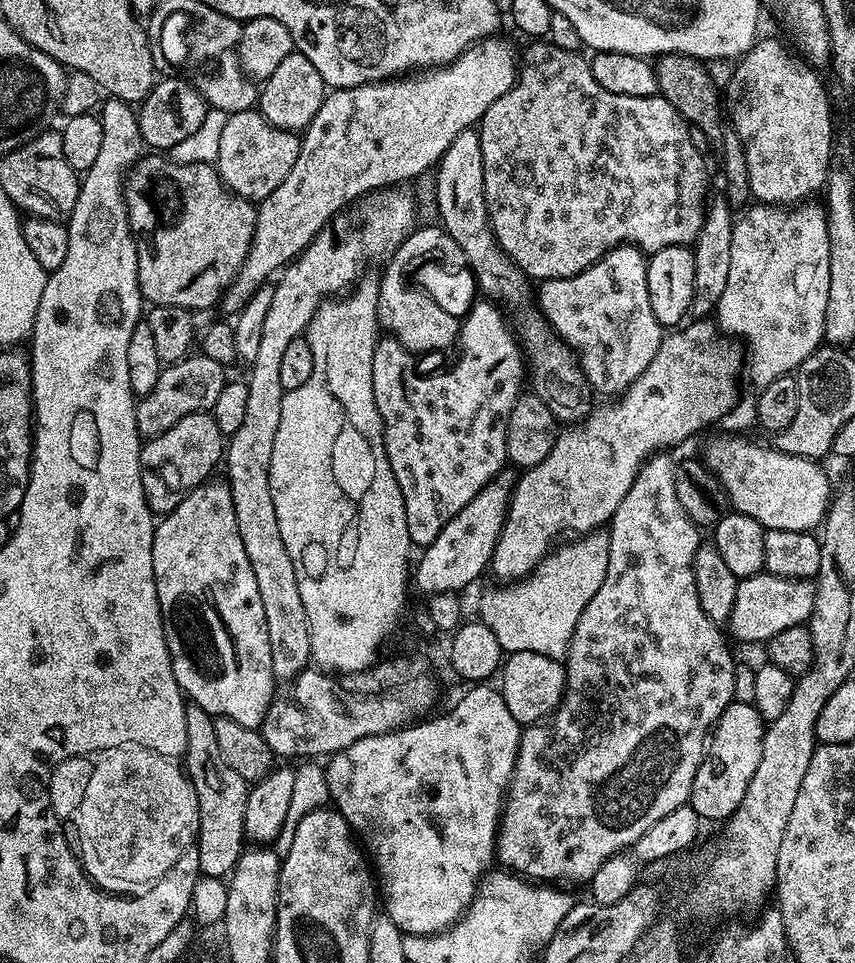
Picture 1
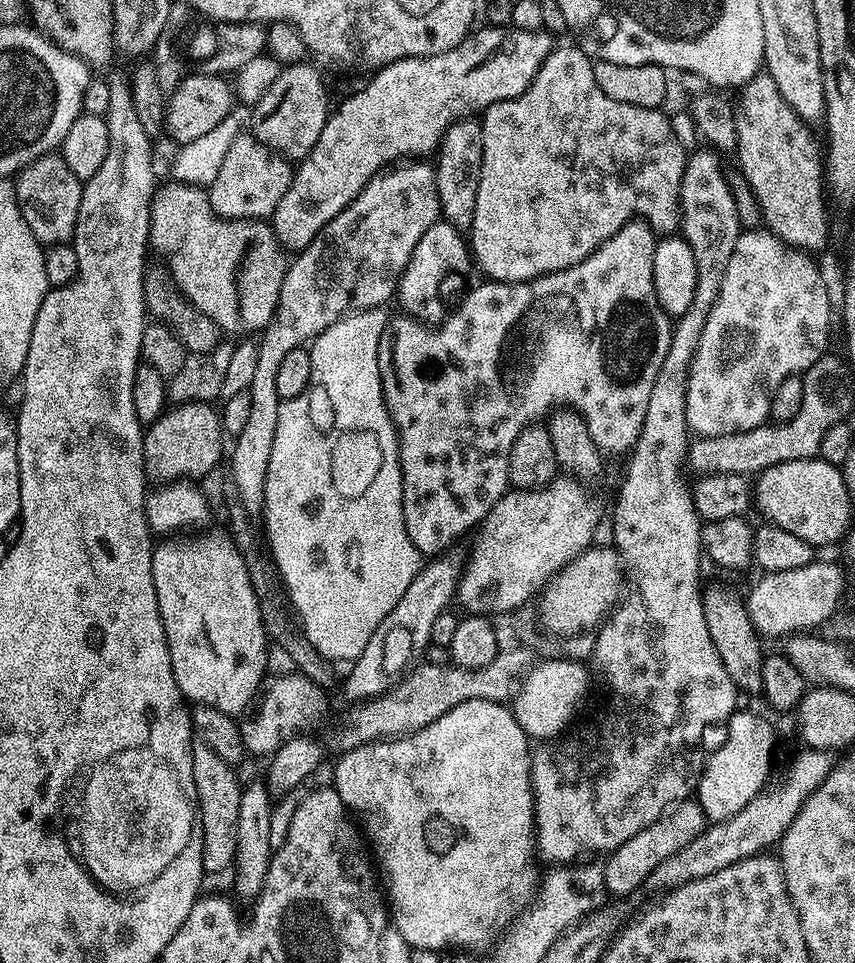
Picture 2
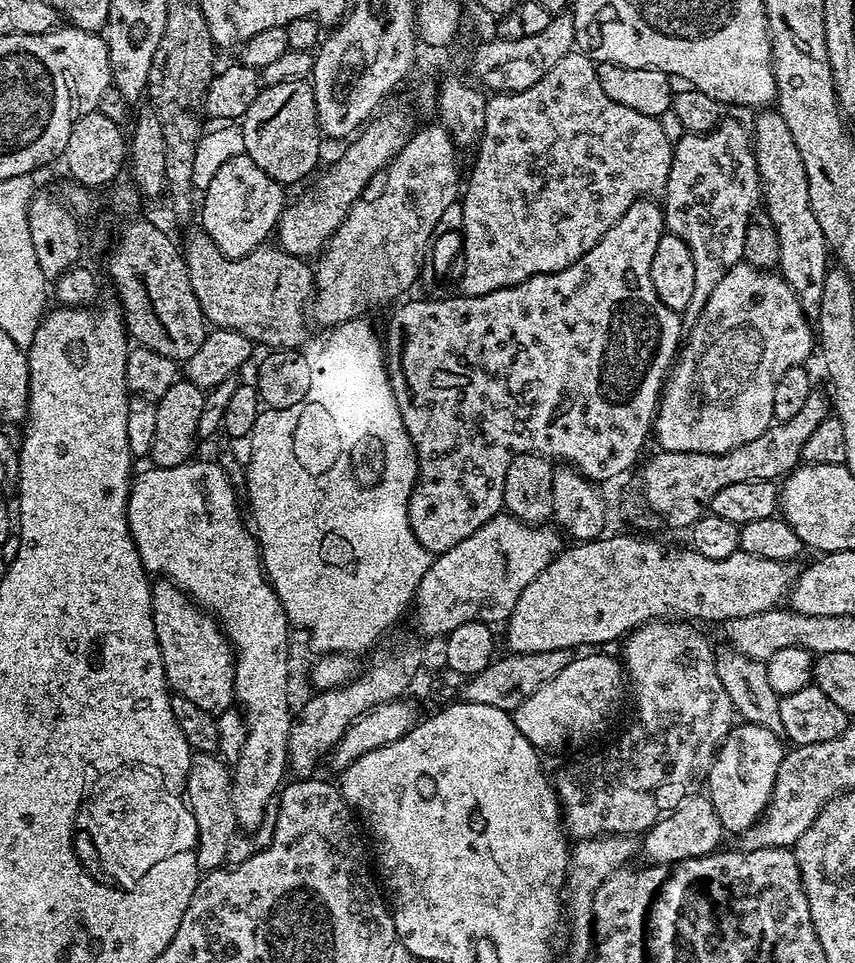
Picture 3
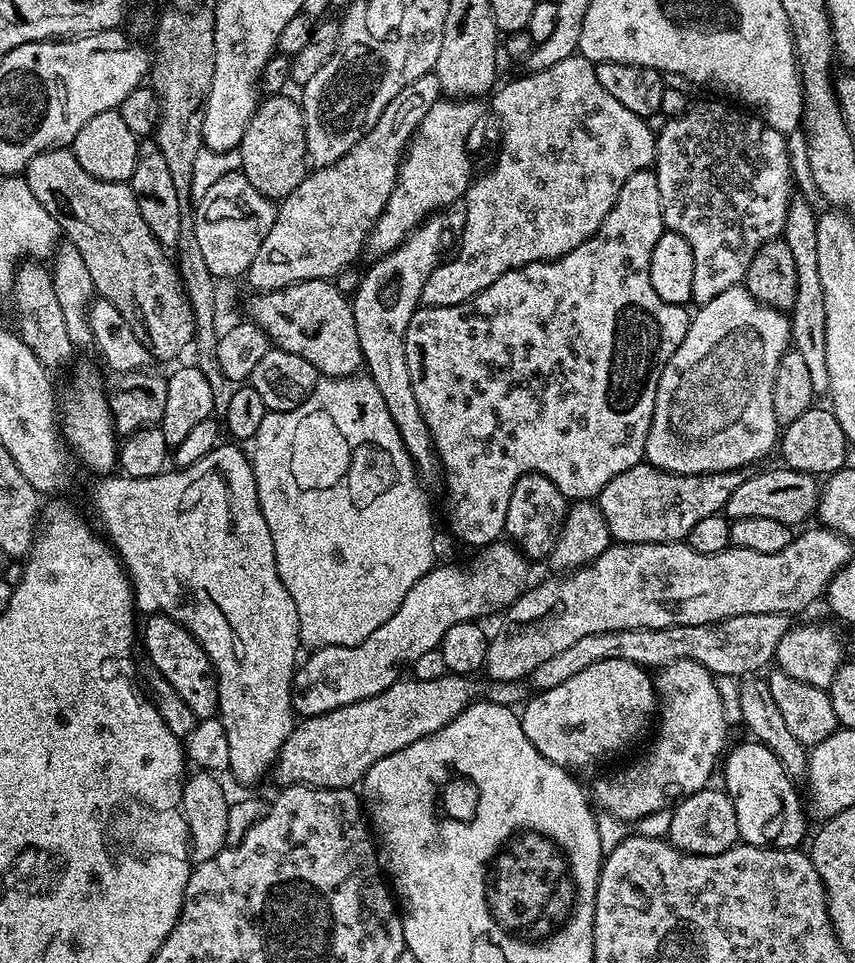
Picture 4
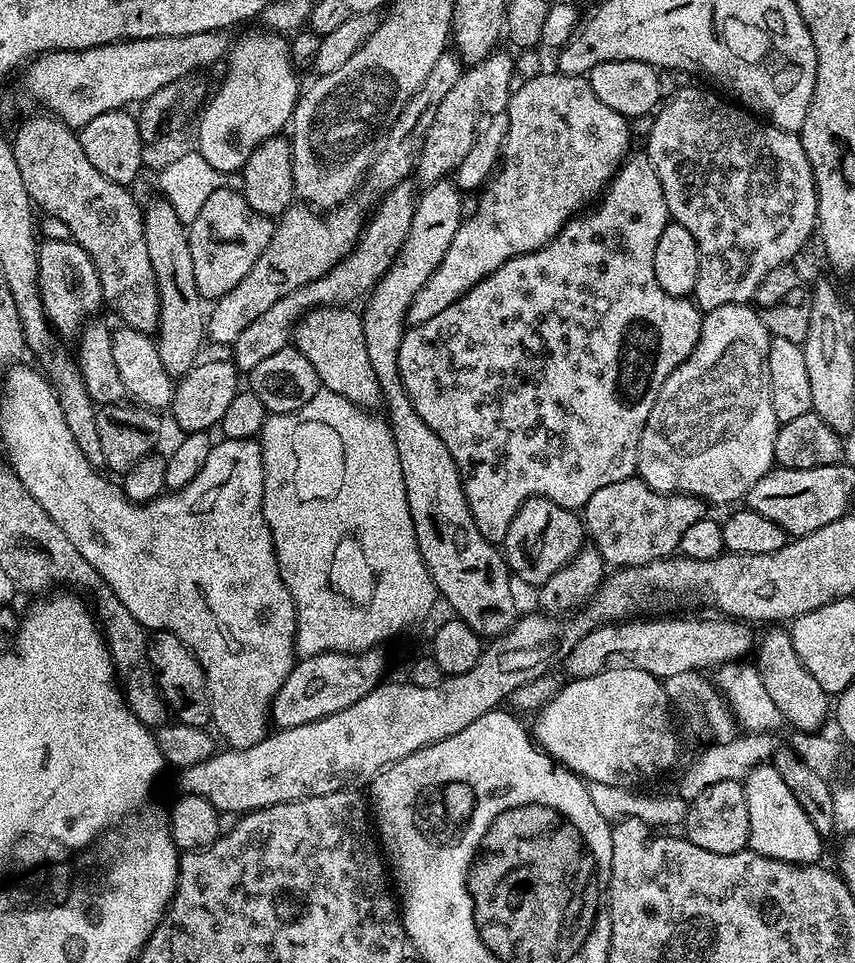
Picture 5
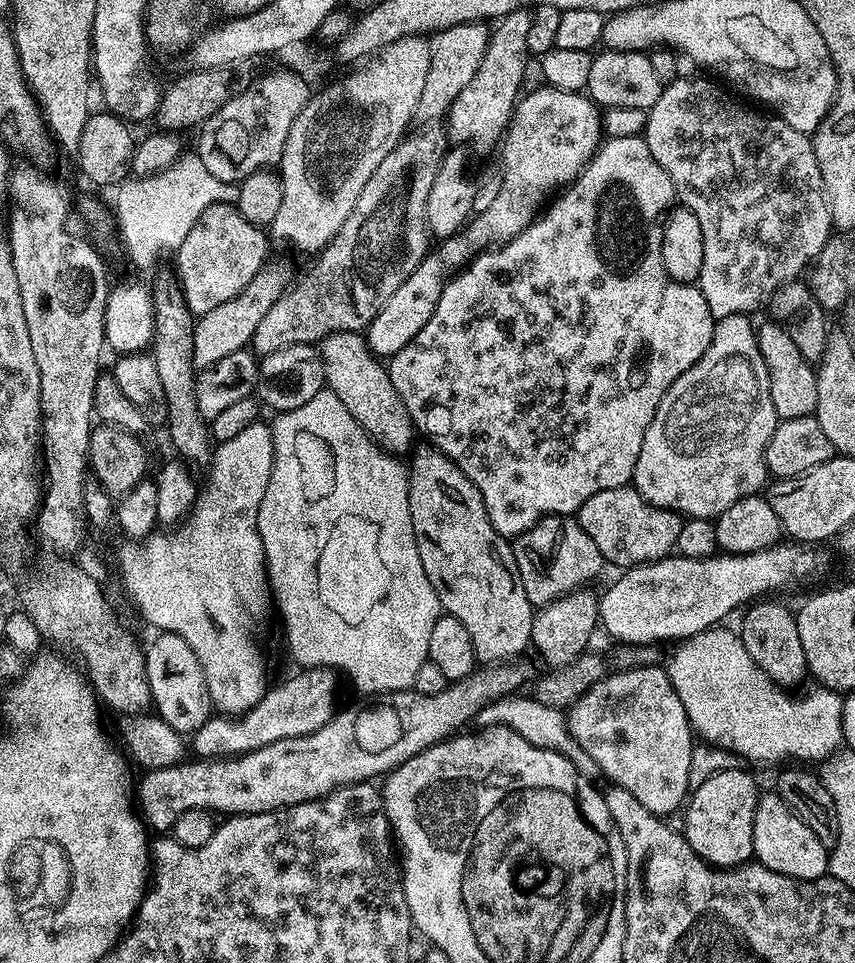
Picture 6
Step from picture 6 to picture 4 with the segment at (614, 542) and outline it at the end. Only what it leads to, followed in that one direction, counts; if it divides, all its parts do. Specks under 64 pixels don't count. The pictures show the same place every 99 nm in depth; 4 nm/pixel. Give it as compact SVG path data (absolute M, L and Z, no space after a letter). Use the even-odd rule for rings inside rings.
M641 462L610 478L600 491L598 503L615 543L674 544L683 541L701 518L723 513L730 494L742 486L744 478L745 473L740 470L674 474Z

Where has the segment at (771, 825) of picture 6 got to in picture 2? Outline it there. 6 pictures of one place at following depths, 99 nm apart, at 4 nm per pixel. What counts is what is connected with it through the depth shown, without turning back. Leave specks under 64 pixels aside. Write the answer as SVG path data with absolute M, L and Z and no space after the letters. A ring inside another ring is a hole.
M737 710L728 717L724 741L704 761L700 783L695 785L694 796L700 801L709 821L734 818L769 783L768 771L772 768L772 751L776 748L776 732L764 716L756 712Z

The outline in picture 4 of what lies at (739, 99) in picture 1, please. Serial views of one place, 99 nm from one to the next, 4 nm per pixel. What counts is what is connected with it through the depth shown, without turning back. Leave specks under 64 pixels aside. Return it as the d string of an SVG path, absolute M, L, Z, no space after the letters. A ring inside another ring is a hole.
M793 198L786 214L786 226L782 233L782 239L790 251L794 254L794 267L798 270L798 298L794 300L794 306L790 309L790 323L792 326L792 344L794 351L802 354L806 361L806 367L810 373L810 379L814 381L814 390L818 394L827 393L830 386L830 370L826 368L826 301L822 298L822 281L818 275L818 219L817 209L812 209L806 201Z

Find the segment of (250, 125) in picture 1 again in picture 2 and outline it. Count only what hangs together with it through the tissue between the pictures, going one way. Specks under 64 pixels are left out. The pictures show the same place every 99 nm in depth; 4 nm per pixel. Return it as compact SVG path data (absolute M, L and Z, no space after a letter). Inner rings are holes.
M242 134L234 138L222 167L218 169L218 178L209 184L206 191L210 206L225 220L264 220L282 202L282 194L292 185L293 165L277 152L258 142L251 134Z

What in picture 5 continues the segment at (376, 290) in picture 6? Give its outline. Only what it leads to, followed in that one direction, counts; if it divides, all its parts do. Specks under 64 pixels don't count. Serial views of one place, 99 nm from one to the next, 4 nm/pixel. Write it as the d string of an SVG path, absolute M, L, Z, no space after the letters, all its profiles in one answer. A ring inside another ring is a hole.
M408 182L398 184L379 197L380 205L373 216L371 213L367 217L356 247L327 274L274 302L274 306L266 310L266 314L258 314L258 318L254 318L254 322L250 322L250 326L246 326L242 334L238 334L238 338L230 346L230 356L241 373L251 374L258 362L289 347L297 322L307 315L311 308L352 306L355 305L355 300L360 302L367 297L372 287L382 278L382 274L386 274L410 234L410 222L414 218L418 199L417 189L412 189L410 185Z

